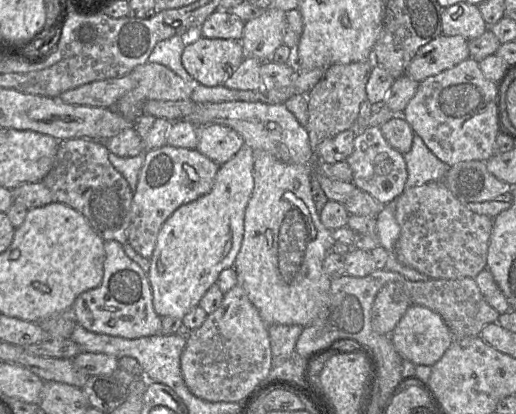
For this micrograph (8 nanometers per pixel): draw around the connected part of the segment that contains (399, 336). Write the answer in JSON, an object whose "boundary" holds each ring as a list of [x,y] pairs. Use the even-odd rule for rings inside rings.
{"boundary":[[[411,305],[391,333],[391,341],[403,360],[432,367],[453,343],[454,337],[439,314],[420,305]]]}

